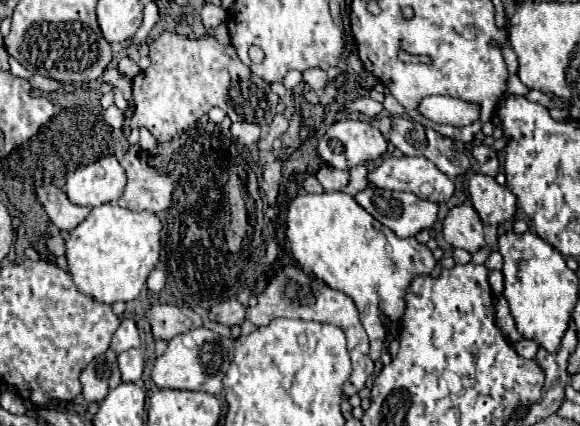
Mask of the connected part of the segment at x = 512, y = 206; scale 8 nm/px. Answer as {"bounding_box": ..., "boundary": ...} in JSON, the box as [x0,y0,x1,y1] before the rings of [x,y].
{"bounding_box":[468,173,516,225],"boundary":[[[476,173],[468,183],[470,199],[474,209],[480,213],[486,225],[502,225],[512,221],[516,215],[516,197],[502,185],[494,181],[494,177]]]}

